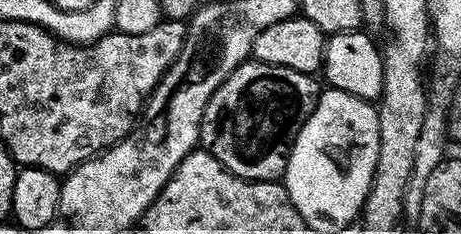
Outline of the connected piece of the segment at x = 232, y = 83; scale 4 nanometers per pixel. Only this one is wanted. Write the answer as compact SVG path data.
M255 58L239 64L228 75L226 82L218 86L202 114L200 144L203 151L218 158L227 172L233 172L243 180L279 181L288 165L288 155L292 153L300 128L308 121L308 113L313 112L320 101L322 84L316 79L315 75L290 70L286 66L264 64Z

